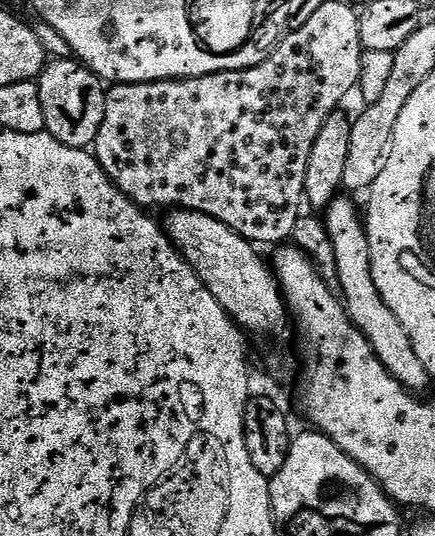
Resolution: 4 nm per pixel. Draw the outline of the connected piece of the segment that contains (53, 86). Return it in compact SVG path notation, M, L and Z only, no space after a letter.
M60 58L47 61L46 69L36 81L40 104L44 104L45 133L60 140L60 144L68 144L68 148L84 150L93 147L100 124L104 124L107 87L102 79L74 58Z

